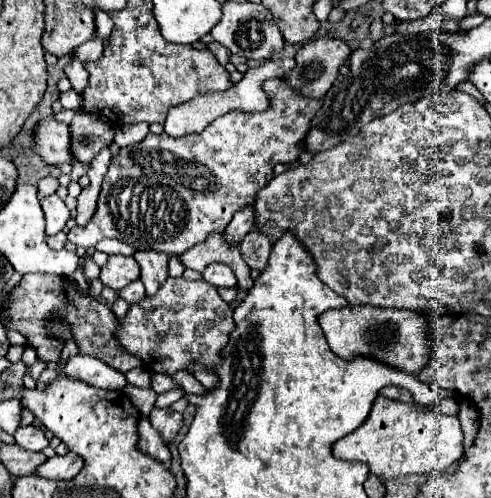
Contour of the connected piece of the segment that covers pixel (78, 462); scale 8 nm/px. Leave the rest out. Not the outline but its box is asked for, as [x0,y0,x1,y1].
[34,452,84,480]

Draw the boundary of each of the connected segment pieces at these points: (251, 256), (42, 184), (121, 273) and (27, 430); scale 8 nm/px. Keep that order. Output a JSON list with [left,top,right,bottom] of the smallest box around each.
[[240,230,270,270],[38,176,58,198],[100,254,140,290],[14,426,48,450]]

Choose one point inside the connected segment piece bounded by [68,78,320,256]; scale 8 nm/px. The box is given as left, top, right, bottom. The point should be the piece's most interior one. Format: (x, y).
(166, 194)

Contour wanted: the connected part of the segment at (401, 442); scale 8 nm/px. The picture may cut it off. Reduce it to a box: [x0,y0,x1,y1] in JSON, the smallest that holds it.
[332,396,464,482]

